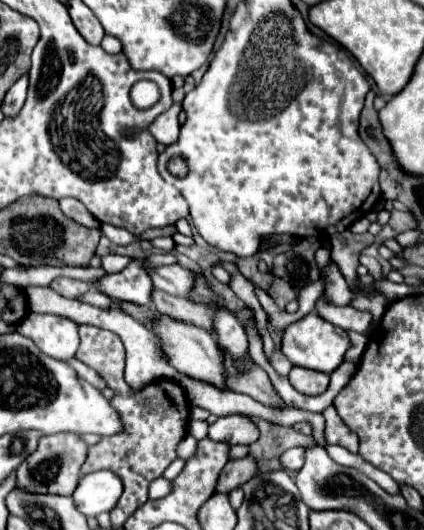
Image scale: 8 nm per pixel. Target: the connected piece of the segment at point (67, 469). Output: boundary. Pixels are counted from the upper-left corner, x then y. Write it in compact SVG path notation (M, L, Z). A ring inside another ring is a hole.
M52 434L42 436L38 442L38 450L30 454L18 468L18 488L40 492L40 494L60 494L70 496L80 482L80 466L86 460L88 444L76 434Z

